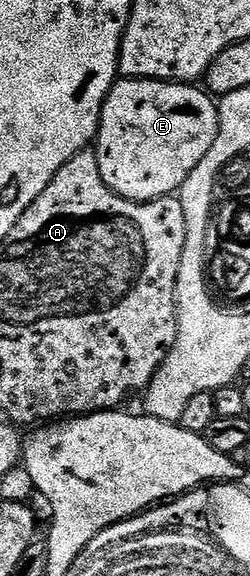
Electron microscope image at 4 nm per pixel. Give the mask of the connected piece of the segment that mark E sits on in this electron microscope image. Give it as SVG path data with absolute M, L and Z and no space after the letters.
M156 78L116 81L103 106L103 123L97 135L97 153L103 178L122 198L152 202L182 190L187 177L205 160L219 139L221 119L216 99L206 89L186 82L159 82Z

